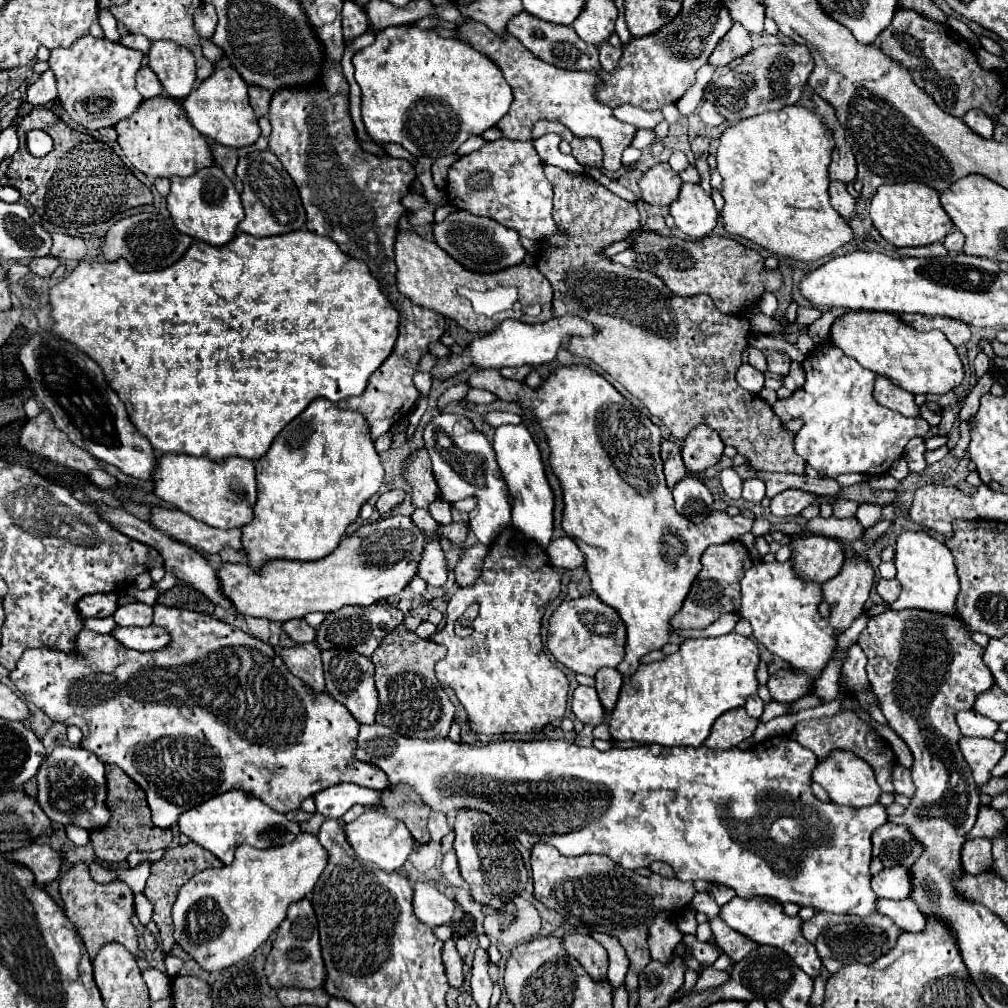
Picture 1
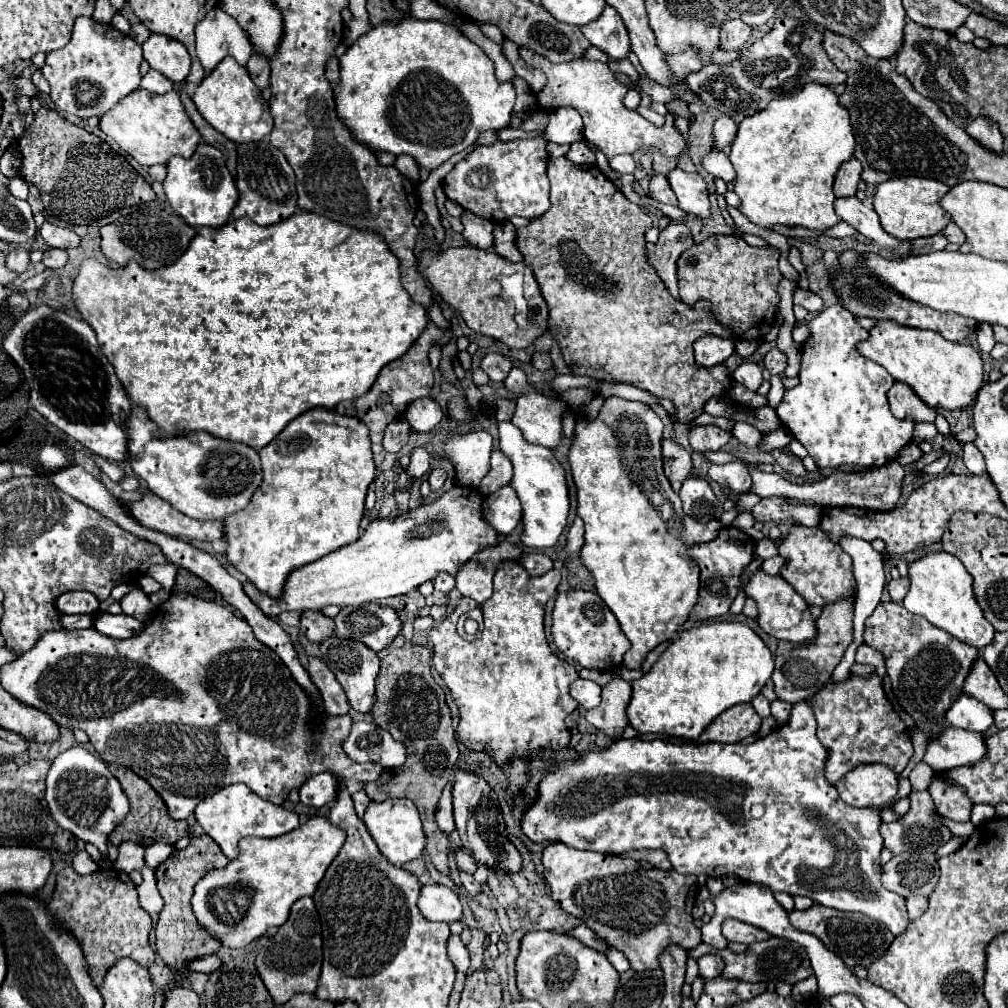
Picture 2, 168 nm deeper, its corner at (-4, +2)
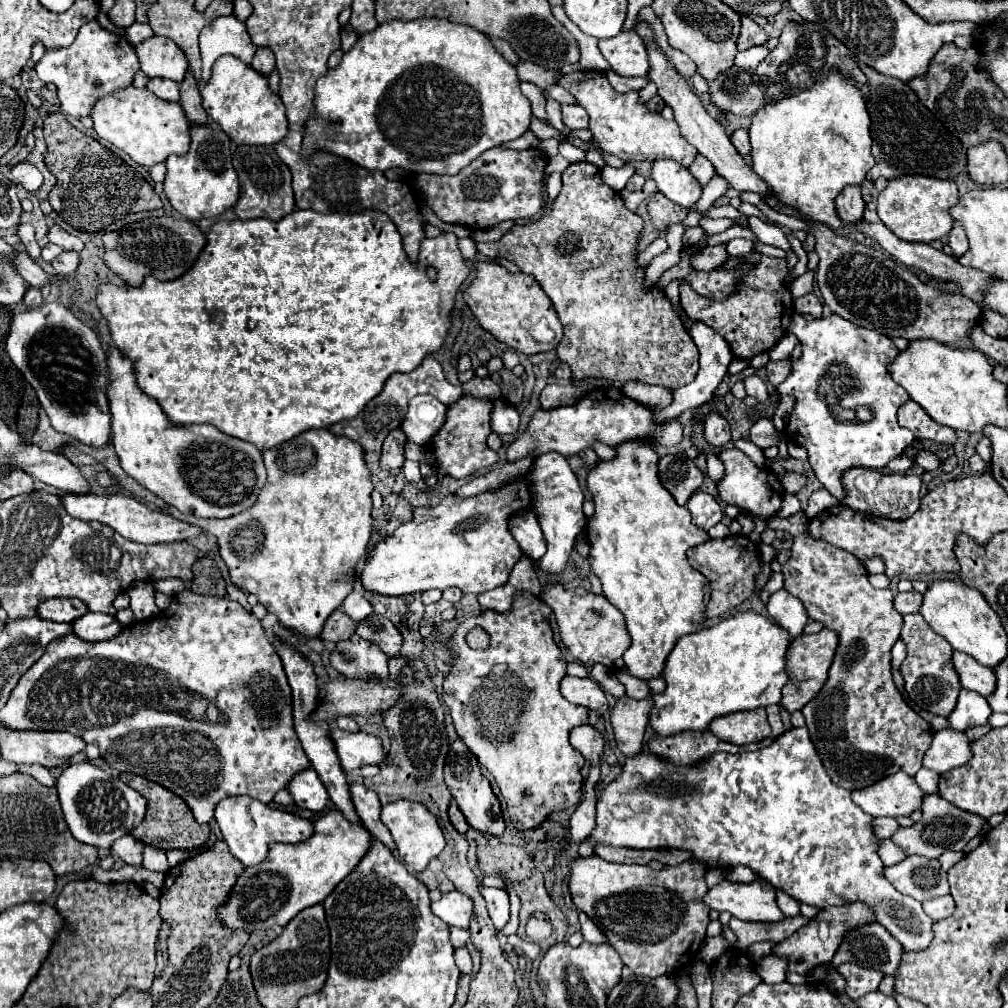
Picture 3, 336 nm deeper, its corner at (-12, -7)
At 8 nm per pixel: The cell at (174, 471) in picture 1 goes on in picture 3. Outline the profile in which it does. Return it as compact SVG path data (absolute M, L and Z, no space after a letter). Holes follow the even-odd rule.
M119 348L107 352L113 448L125 474L163 498L185 516L227 518L249 508L265 484L265 466L257 446L225 436L213 424L173 424L159 402L147 396L135 378L135 368Z

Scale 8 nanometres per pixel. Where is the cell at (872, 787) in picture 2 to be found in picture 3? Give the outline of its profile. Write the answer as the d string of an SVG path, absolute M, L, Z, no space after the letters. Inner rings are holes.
M895 772L887 778L883 778L881 782L863 788L861 792L853 792L853 802L869 816L891 816L891 818L899 818L899 816L911 816L915 810L921 810L923 806L923 796L925 792L917 786L915 778L909 776L907 772Z

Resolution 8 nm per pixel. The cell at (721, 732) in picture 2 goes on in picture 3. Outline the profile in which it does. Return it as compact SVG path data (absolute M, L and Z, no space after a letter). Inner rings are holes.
M757 708L753 712L735 712L729 716L719 716L717 720L713 720L713 724L709 724L709 730L719 740L739 744L739 746L759 742L771 734L765 708Z

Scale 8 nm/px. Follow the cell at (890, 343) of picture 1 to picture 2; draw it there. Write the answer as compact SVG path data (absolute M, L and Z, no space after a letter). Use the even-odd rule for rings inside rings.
M877 321L869 337L857 343L857 353L885 367L895 381L909 385L929 407L965 409L983 385L983 361L977 349L963 343L951 343L935 331L913 329L895 321Z

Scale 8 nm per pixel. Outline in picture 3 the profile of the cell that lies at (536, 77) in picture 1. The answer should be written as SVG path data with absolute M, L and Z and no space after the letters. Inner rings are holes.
M577 72L577 82L575 76L563 76L559 84L569 90L577 98L577 102L587 110L589 130L593 138L599 140L603 152L613 154L625 162L653 162L659 158L671 158L683 166L689 166L697 158L699 152L681 136L675 120L665 120L659 112L651 112L645 102L639 102L639 92L635 90L627 94L615 92L603 72Z

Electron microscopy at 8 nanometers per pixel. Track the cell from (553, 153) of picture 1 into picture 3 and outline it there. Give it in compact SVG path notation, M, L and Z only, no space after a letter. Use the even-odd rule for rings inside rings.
M563 106L561 112L563 112L563 122L565 122L569 128L573 128L573 130L587 128L589 116L587 116L587 112L585 112L581 106Z

